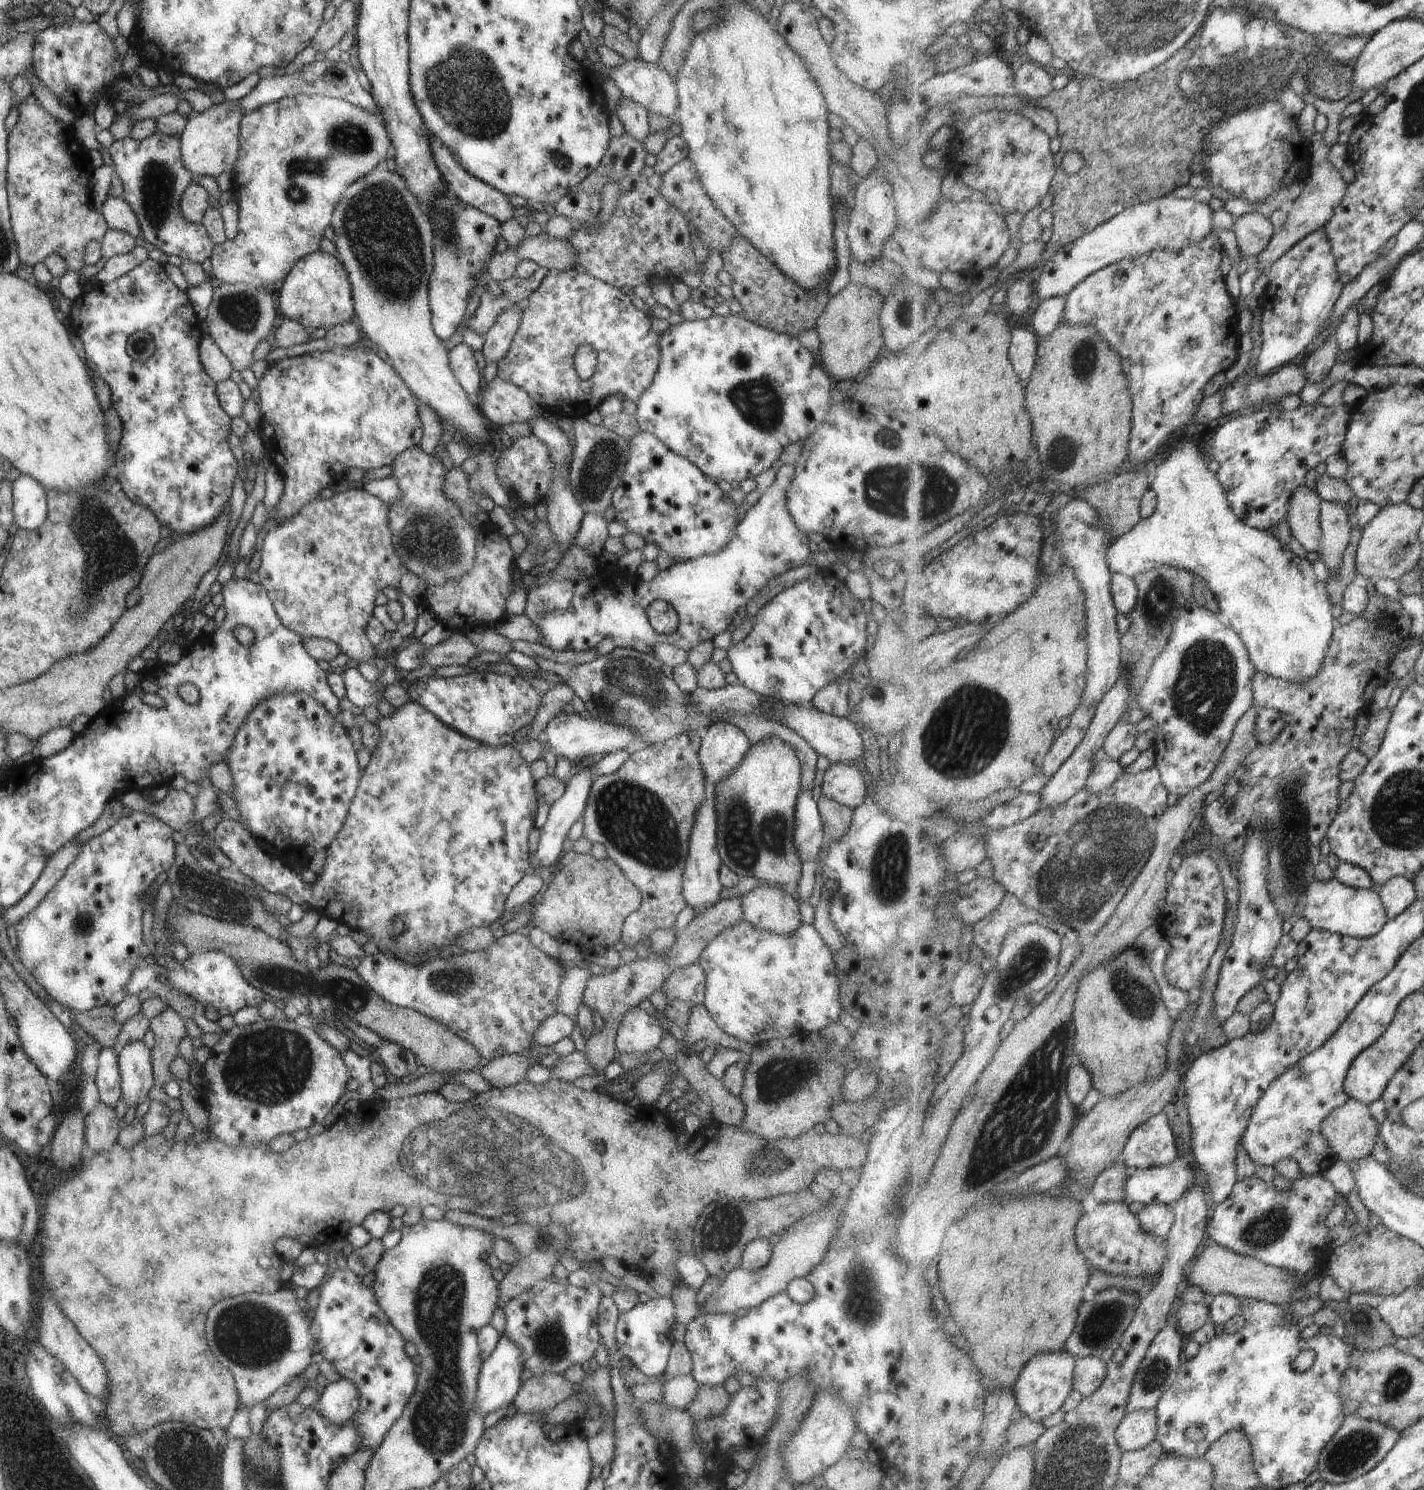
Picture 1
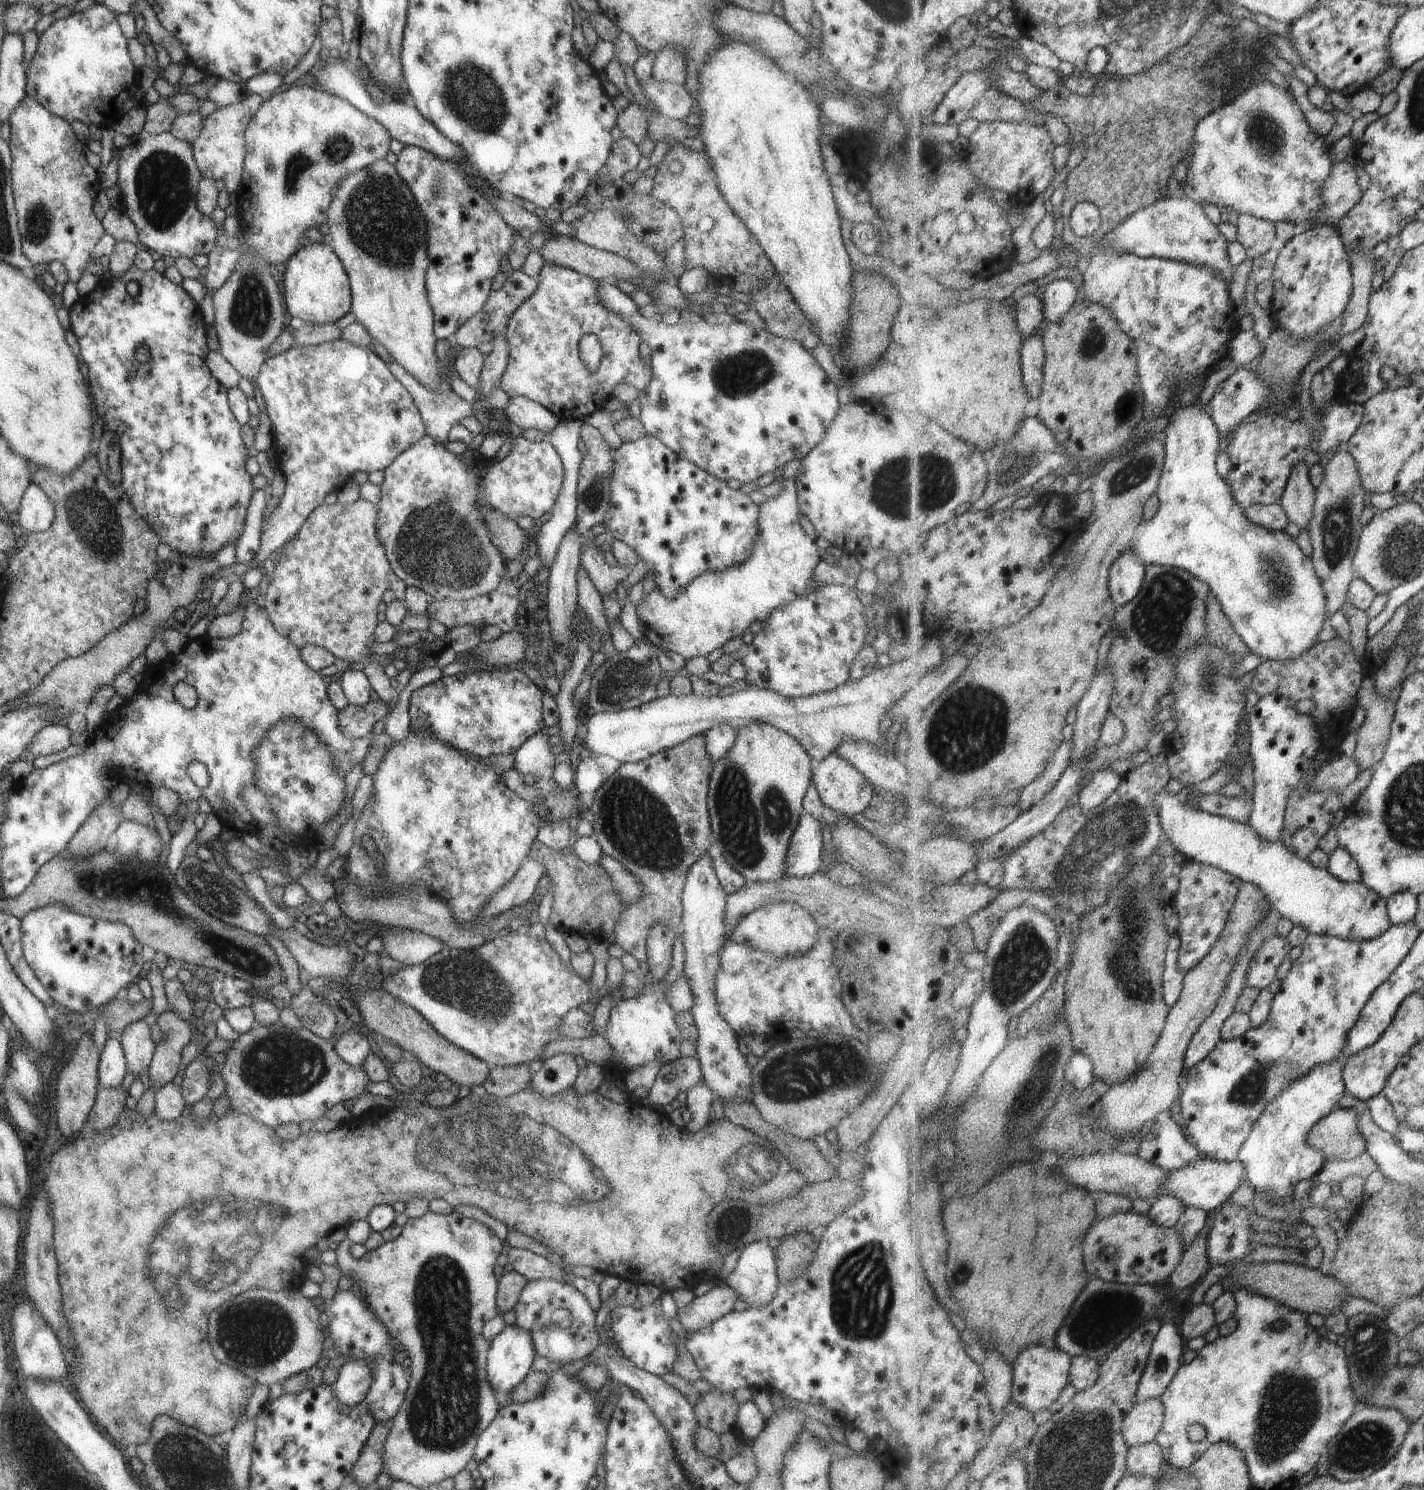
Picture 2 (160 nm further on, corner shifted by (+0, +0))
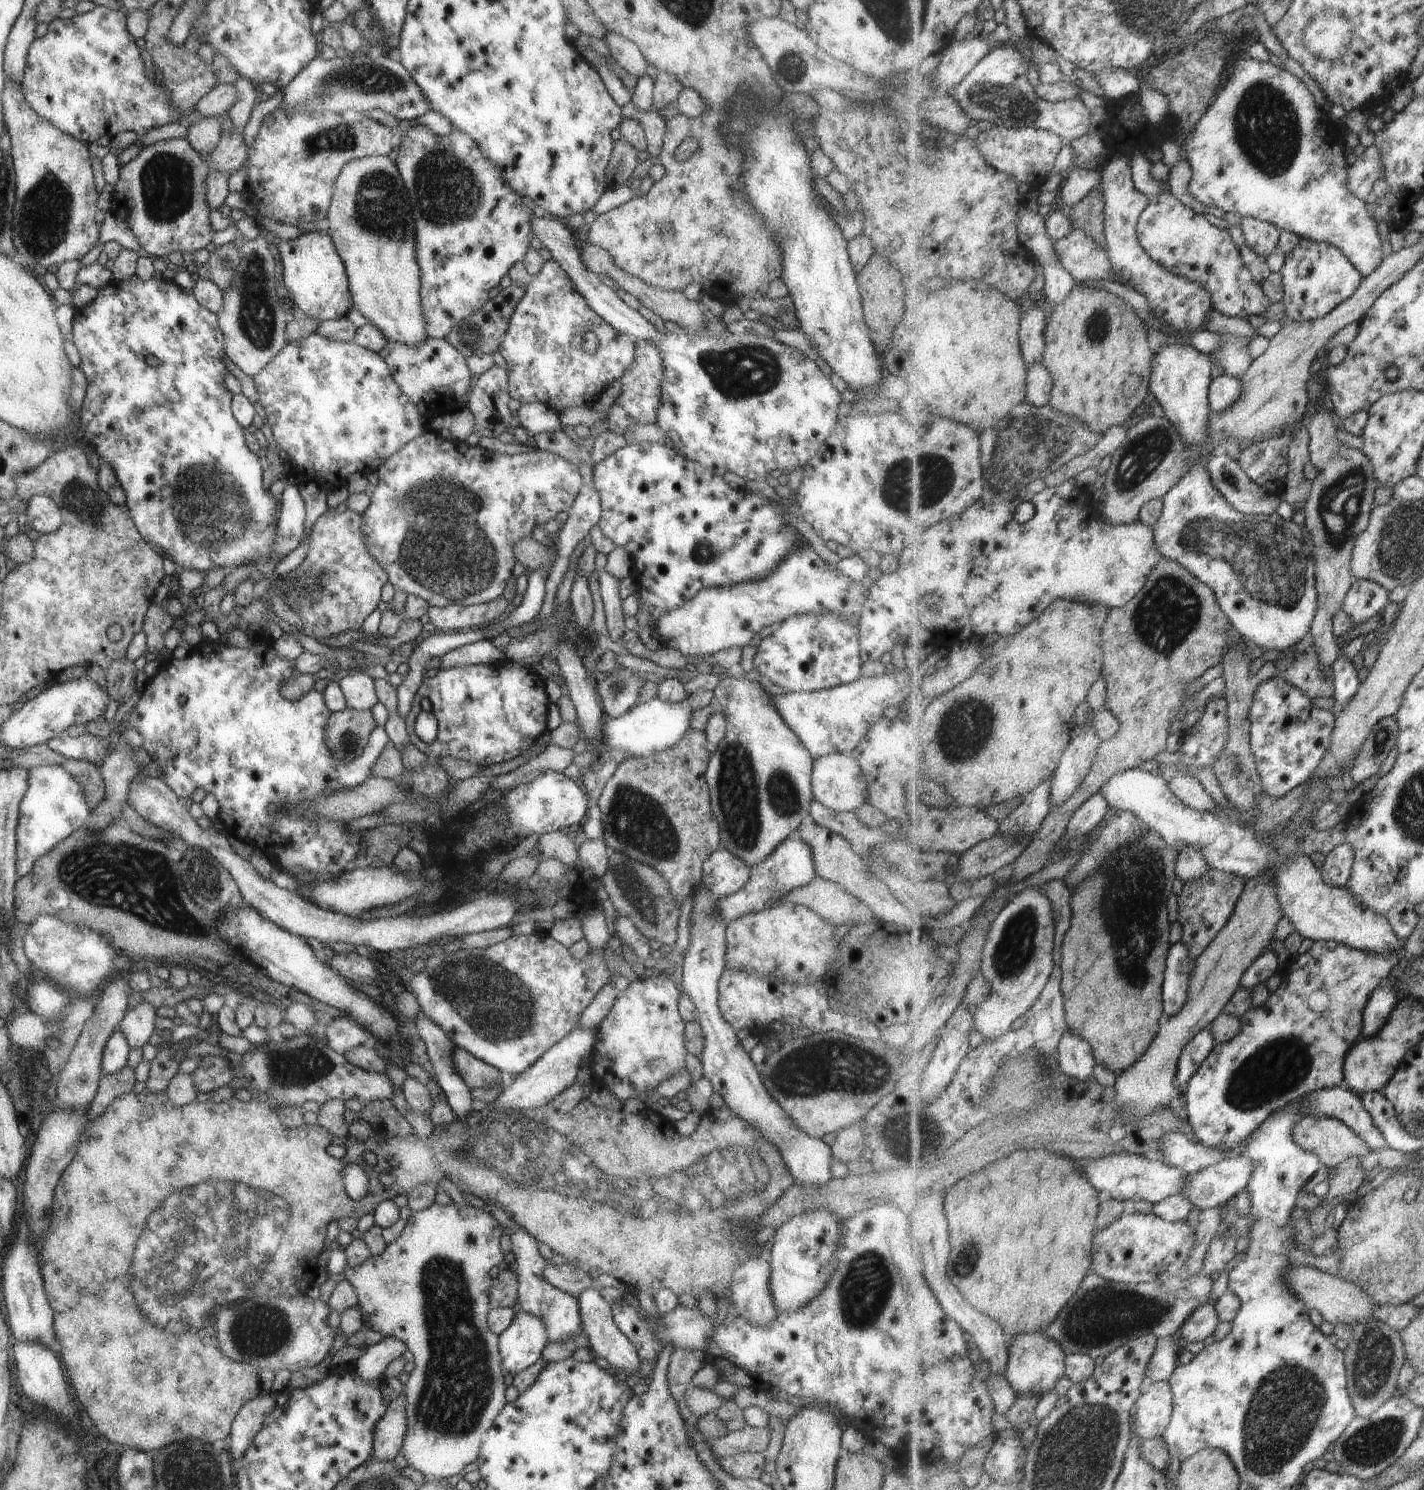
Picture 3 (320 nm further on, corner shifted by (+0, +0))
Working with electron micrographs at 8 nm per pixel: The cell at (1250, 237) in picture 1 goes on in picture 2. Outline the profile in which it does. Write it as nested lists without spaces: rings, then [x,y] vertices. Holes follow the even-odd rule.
[[[1249,213],[1240,214],[1236,221],[1237,240],[1245,247],[1251,259],[1267,254],[1273,248],[1276,224]]]

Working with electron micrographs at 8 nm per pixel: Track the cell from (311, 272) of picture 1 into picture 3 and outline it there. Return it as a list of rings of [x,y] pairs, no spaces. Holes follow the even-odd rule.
[[[305,231],[290,240],[275,240],[275,236],[263,232],[264,237],[274,240],[283,266],[283,284],[288,290],[295,311],[318,321],[345,316],[351,310],[348,280],[329,235],[326,231]]]

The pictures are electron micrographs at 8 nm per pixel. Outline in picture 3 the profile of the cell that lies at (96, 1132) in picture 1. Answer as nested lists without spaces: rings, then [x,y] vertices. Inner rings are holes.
[[[127,1065],[117,1072],[100,1077],[96,1093],[87,1108],[87,1120],[100,1115],[117,1096],[129,1093],[135,1083],[134,1070]]]

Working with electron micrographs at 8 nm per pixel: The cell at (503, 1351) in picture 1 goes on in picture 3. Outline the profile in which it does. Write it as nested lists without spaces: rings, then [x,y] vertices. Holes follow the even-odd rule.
[[[518,1310],[511,1324],[498,1334],[500,1365],[506,1378],[533,1364],[547,1342],[543,1321],[534,1314]]]

